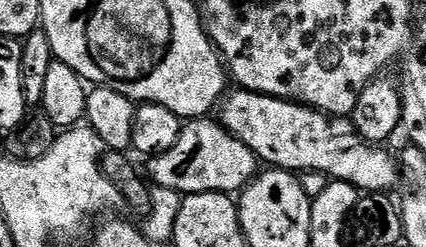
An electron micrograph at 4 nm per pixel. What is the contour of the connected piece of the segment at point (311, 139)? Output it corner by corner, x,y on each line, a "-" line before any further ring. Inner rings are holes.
238,89
224,99
219,115
220,123
233,136
239,138
244,145
264,164
270,167
282,168
285,171
302,172
313,171
329,175
330,181
342,180
353,184
362,193
385,192
393,190
397,184
396,159
384,147
366,144
361,135
353,128
352,119
343,116
331,116
316,108
309,108
290,100
275,99
273,96
259,95
257,92

